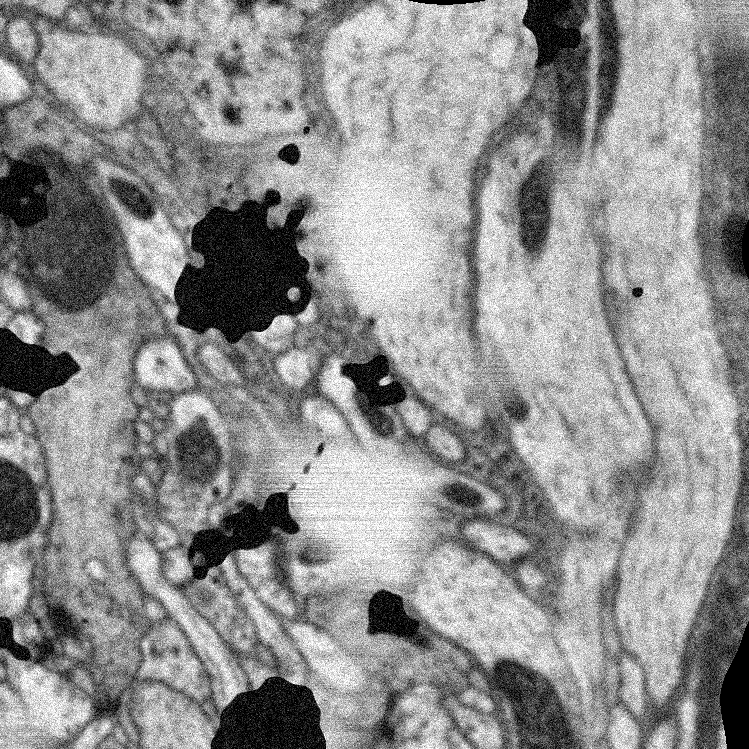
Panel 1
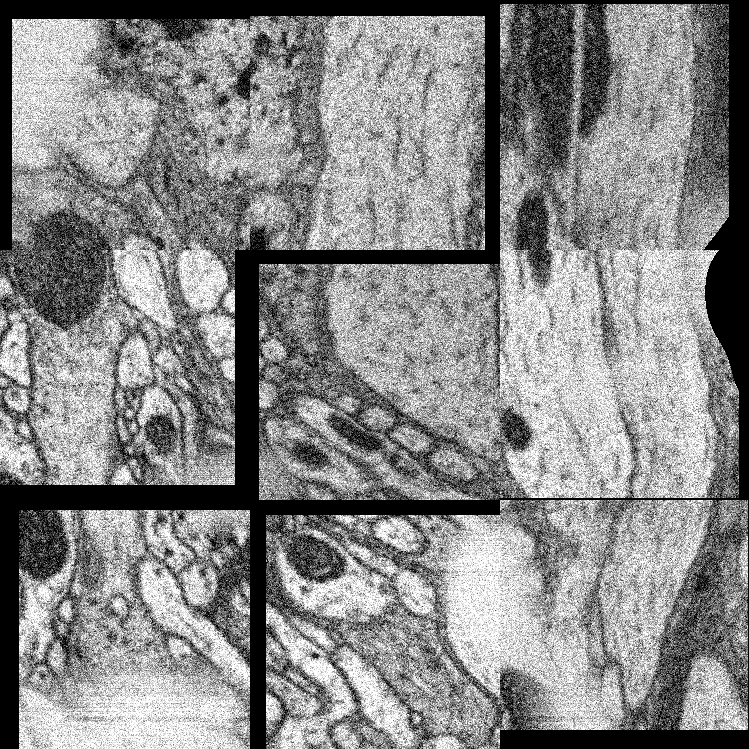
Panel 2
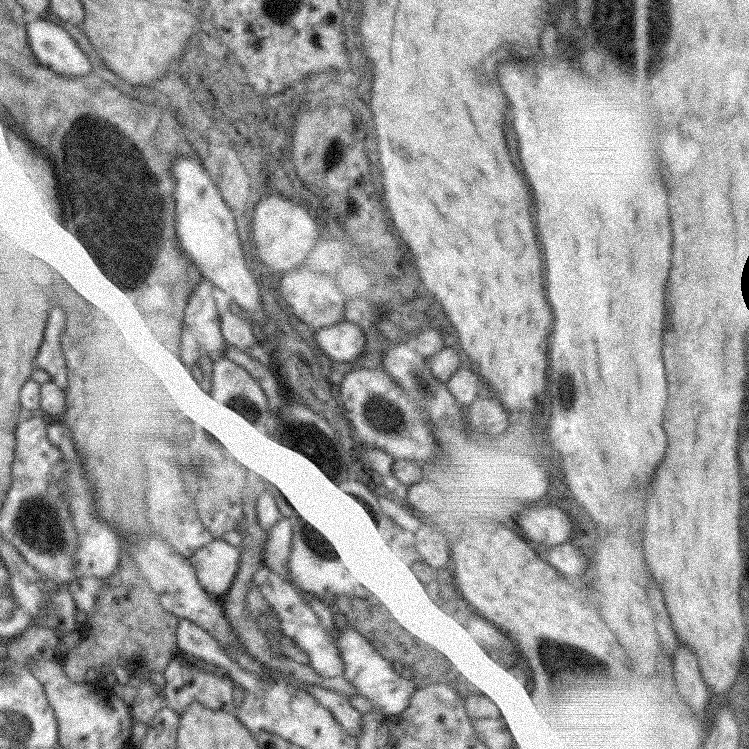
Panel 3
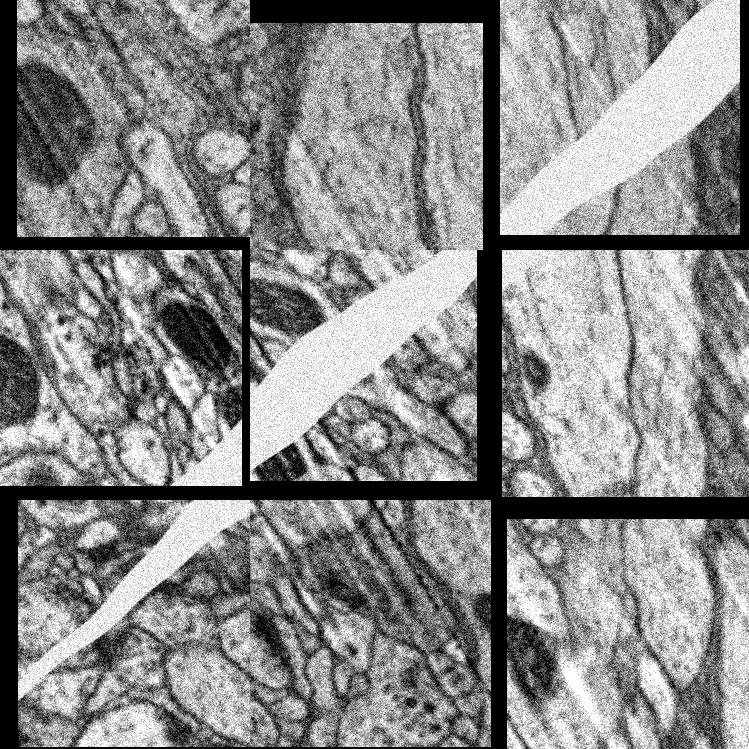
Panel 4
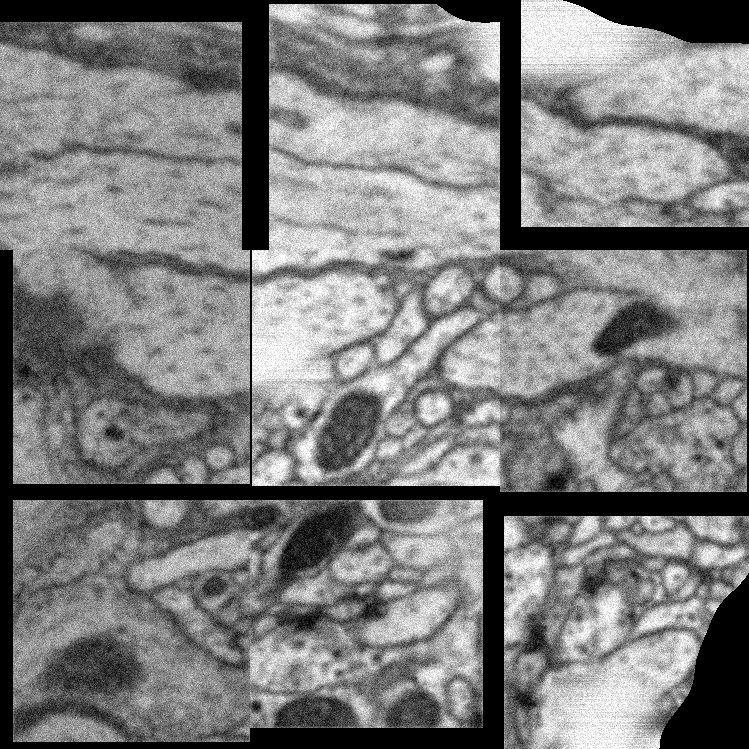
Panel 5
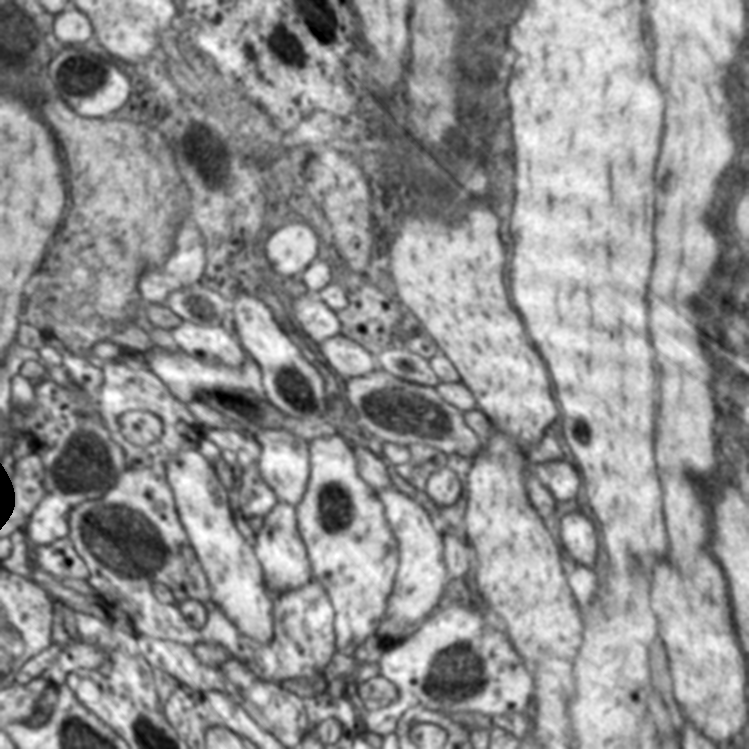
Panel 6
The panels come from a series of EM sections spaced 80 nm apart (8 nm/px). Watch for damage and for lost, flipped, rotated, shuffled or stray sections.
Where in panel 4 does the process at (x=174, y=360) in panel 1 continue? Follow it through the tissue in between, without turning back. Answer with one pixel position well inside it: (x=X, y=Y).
(x=130, y=197)

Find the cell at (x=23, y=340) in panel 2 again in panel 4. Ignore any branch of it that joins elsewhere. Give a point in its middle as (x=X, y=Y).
(x=15, y=406)

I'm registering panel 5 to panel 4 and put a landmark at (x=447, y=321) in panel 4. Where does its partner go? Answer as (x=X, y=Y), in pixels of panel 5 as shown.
(x=340, y=305)

